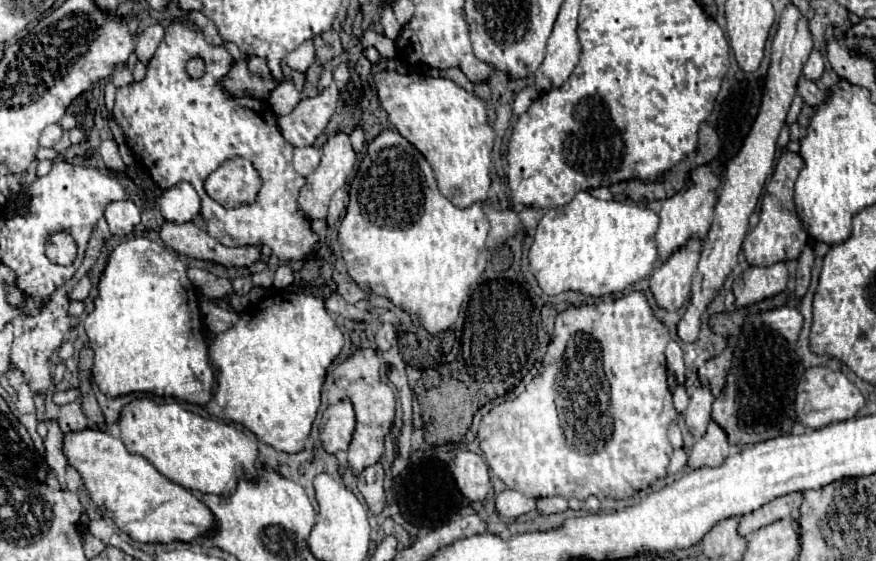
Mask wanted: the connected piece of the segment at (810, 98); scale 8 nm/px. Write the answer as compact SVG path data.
M800 78L798 80L798 96L808 104L808 106L816 106L816 104L820 104L822 100L824 100L824 92L816 86L816 82L814 80L808 80L808 78Z

